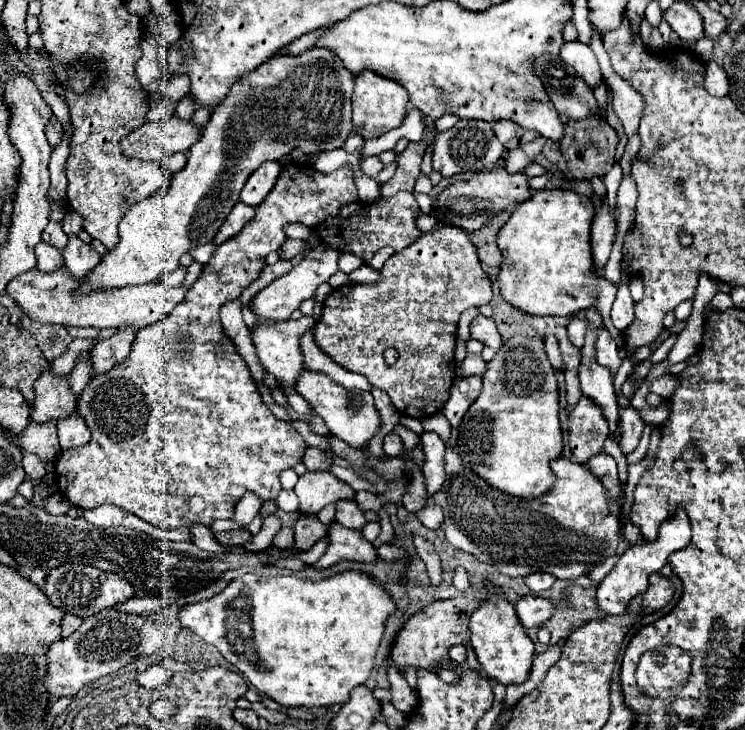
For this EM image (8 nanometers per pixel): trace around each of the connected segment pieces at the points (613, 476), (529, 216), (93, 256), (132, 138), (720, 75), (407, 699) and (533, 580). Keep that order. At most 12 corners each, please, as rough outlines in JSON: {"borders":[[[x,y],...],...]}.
{"borders":[[[600,452],[588,466],[612,494],[618,490],[616,460]],[[538,190],[498,232],[504,300],[534,316],[604,310],[596,208]],[[68,236],[64,262],[72,276],[84,278],[100,254],[80,236]],[[178,118],[146,122],[122,152],[164,160],[188,150],[202,132]],[[716,62],[706,64],[704,88],[728,94],[728,76]],[[388,664],[392,704],[402,712],[418,706],[418,696],[400,676]],[[544,572],[526,576],[528,588],[534,594],[548,590],[556,582]]]}

